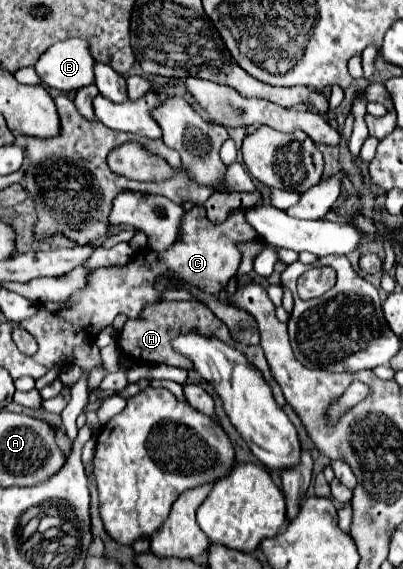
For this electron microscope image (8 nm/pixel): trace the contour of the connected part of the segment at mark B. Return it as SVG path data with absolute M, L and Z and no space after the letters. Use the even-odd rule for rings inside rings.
M70 38L48 48L34 68L48 88L76 92L76 88L94 82L92 66L94 58L90 56L88 44L80 38Z

